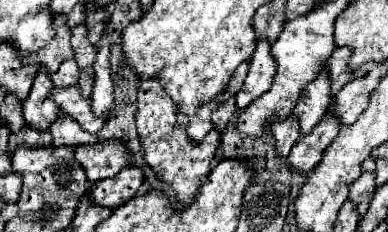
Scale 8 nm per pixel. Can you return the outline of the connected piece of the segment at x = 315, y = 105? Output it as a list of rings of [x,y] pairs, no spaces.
[[[324,64],[316,80],[312,80],[304,92],[300,94],[300,100],[296,102],[294,114],[300,122],[300,132],[310,132],[324,116],[324,112],[330,106],[330,76],[328,66]]]

